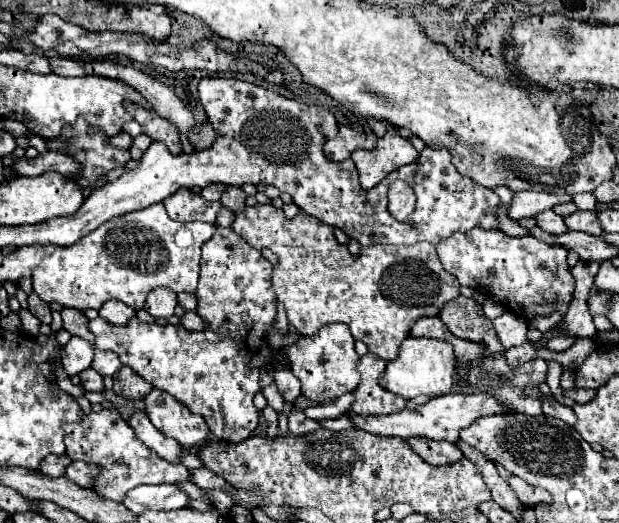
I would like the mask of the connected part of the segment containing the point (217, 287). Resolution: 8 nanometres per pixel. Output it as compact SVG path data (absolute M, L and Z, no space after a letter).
M216 226L214 236L202 246L200 280L198 280L198 290L196 290L196 298L198 298L198 310L196 310L196 312L201 318L204 318L204 320L208 322L208 328L202 330L202 332L188 332L188 330L184 330L184 328L180 328L180 326L144 324L144 322L140 322L138 318L128 320L128 322L122 324L122 326L112 326L112 324L108 324L106 320L96 318L96 320L90 320L90 322L88 322L90 332L96 336L94 348L96 348L96 350L110 350L110 352L116 352L116 354L120 356L120 362L122 362L124 366L130 366L138 376L142 376L142 378L144 378L146 382L150 382L154 388L160 388L160 390L172 394L172 396L174 396L180 404L184 404L190 412L202 416L202 418L206 420L210 432L212 432L216 438L220 438L220 440L224 440L224 442L234 442L234 444L236 444L236 442L244 442L244 440L254 432L254 428L258 426L258 418L260 418L260 412L256 410L256 406L254 406L254 402L252 402L252 400L254 400L254 394L260 392L258 370L260 370L260 366L270 366L270 368L272 368L272 366L280 360L280 356L282 356L282 350L280 350L280 354L278 354L278 352L274 352L274 350L270 348L270 344L268 344L268 334L274 330L270 324L272 324L274 318L276 318L276 296L274 296L274 290L270 288L270 276L272 276L272 264L262 256L260 250L254 250L250 244L246 244L246 240L242 240L242 236L234 234L232 228Z

